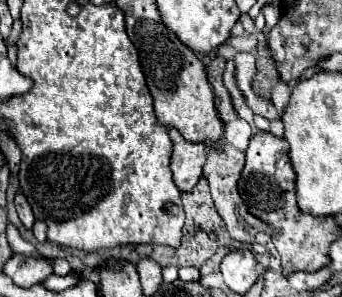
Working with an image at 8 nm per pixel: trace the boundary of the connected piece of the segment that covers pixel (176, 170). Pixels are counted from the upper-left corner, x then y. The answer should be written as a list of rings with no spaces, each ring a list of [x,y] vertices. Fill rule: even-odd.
[[[175,128],[169,130],[169,136],[173,142],[173,156],[171,156],[173,180],[181,192],[189,192],[201,178],[201,168],[207,160],[207,148],[205,144],[187,142]]]

